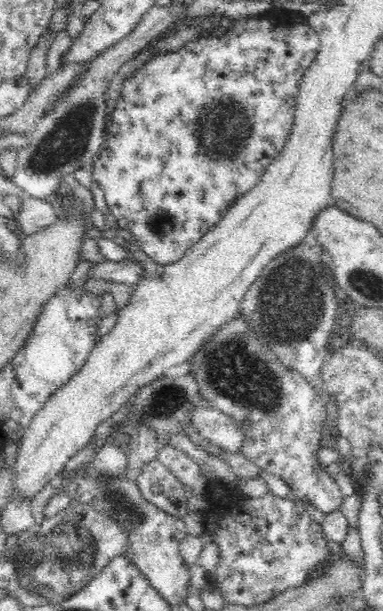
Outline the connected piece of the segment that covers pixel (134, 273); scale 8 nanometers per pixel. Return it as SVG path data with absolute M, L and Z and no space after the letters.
M131 259L122 261L108 261L102 264L96 264L88 273L88 278L104 279L106 282L117 282L136 287L141 281L142 273L141 264L132 262Z

